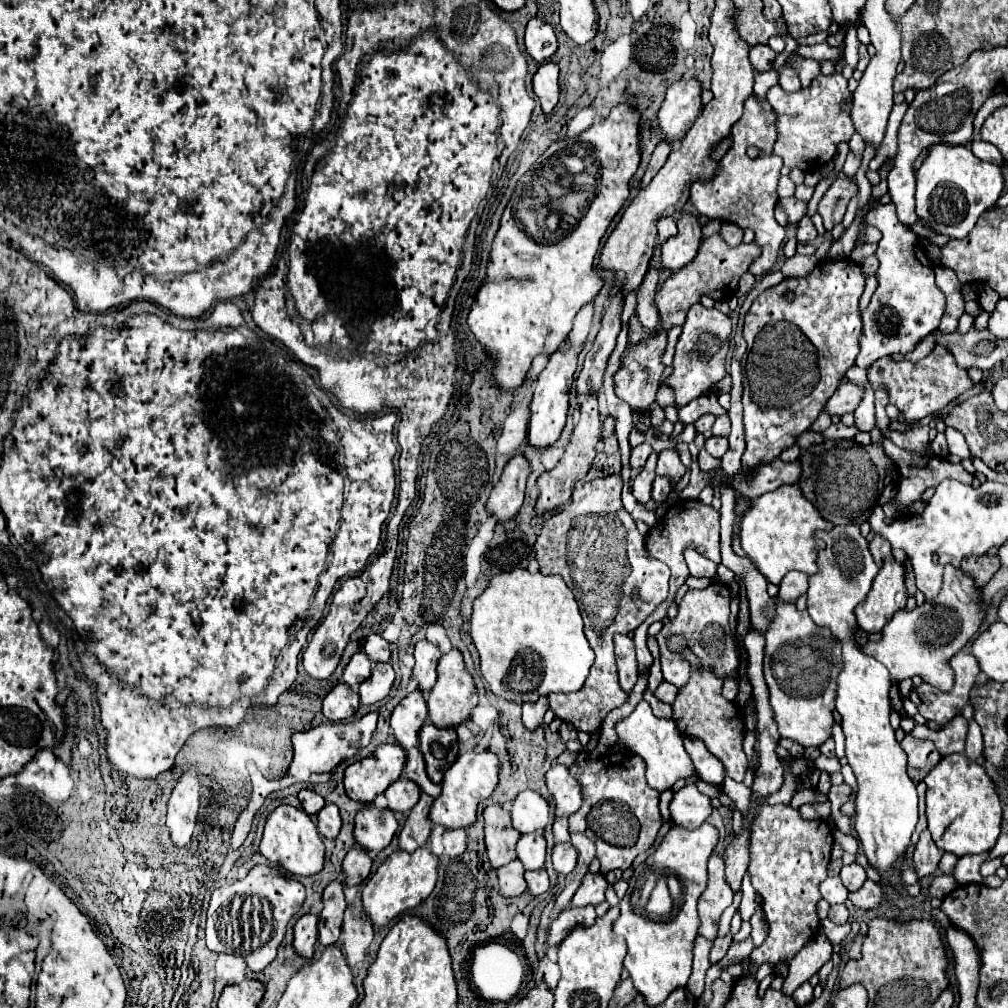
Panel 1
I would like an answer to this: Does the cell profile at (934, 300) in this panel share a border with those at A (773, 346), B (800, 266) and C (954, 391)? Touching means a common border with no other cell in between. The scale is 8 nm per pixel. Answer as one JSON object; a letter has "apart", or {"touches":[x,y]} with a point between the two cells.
{"A":{"touches":[859,337]},"B":"apart","C":{"touches":[877,360]}}

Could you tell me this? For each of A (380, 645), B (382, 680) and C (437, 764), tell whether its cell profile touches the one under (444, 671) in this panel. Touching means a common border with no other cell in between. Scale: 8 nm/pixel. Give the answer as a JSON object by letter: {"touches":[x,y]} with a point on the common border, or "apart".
{"A":"apart","B":"apart","C":{"touches":[438,727]}}

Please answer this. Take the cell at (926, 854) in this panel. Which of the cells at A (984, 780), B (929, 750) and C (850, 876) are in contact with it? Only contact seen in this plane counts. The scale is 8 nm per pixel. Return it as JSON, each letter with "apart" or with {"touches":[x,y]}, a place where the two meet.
{"A":{"touches":[934,841]},"B":{"touches":[919,836]},"C":"apart"}

